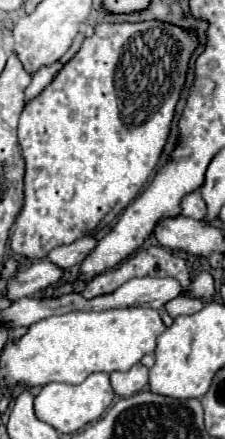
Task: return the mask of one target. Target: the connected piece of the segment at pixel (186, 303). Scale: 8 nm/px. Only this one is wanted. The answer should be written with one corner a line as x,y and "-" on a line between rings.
176,297
172,301
166,303
166,311
172,315
172,317
178,317
178,315
192,315
196,311
200,311
204,307
204,303
200,299
192,299
192,297

